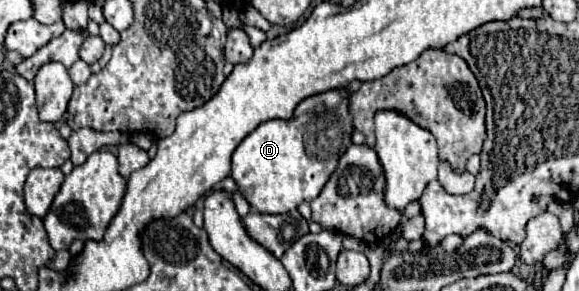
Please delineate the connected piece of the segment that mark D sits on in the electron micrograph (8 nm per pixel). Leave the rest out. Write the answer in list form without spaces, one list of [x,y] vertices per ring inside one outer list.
[[[347,88],[309,96],[299,104],[293,118],[267,120],[243,138],[233,152],[231,176],[253,210],[265,214],[291,212],[301,202],[311,202],[319,196],[337,168],[341,150],[345,152],[351,146],[351,134],[353,116],[349,112]]]

